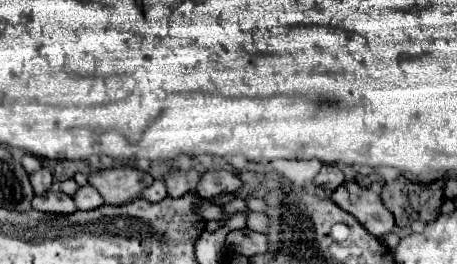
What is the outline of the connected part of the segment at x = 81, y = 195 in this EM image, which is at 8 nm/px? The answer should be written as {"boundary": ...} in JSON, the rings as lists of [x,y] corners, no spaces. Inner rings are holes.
{"boundary":[[[85,185],[85,187],[79,187],[77,193],[73,195],[75,203],[77,203],[77,209],[81,211],[91,211],[91,209],[97,209],[103,205],[103,199],[99,195],[99,191],[91,185]]]}

